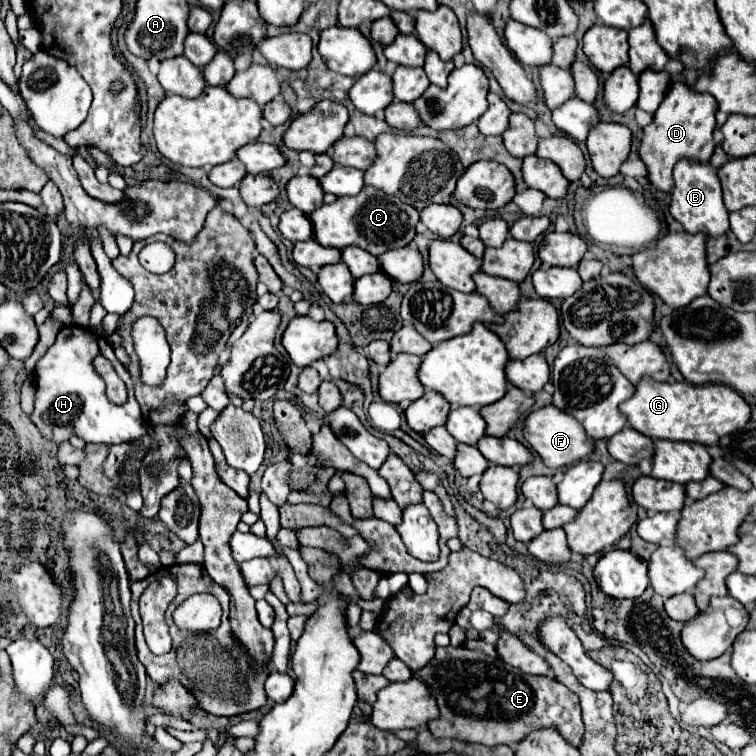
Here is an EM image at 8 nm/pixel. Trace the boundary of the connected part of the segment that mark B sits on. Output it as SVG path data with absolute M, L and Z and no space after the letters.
M680 160L676 164L670 214L684 226L688 234L704 232L710 238L718 238L730 232L730 220L728 220L728 210L722 200L720 180L716 176L716 170L710 164L688 162L688 160Z

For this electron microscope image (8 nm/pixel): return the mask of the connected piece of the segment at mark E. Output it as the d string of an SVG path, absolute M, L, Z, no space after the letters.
M462 646L436 648L434 658L412 676L422 680L438 702L440 716L428 722L428 730L436 738L456 736L464 742L498 746L518 742L538 728L556 728L572 746L582 742L584 724L578 696L554 678L524 674L500 658L490 658Z

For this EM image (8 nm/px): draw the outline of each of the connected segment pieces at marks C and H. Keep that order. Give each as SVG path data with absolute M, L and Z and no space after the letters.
M364 186L356 196L342 196L332 204L320 206L310 214L310 220L314 236L322 246L342 250L354 244L374 256L380 256L382 252L388 252L392 248L406 246L414 238L418 224L418 210L400 202L398 198L382 194L372 186Z
M64 326L56 342L36 364L36 400L30 420L40 430L42 438L54 444L62 444L68 436L78 436L86 444L122 444L134 438L146 436L146 424L140 418L140 406L134 398L134 384L128 370L116 360L112 346L106 342L106 358L112 362L114 370L126 382L128 402L116 406L108 402L104 392L104 380L94 372L92 360L100 354L98 336L88 328Z

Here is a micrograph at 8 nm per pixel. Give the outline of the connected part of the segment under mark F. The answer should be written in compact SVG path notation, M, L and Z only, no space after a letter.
M552 404L530 412L528 418L524 420L522 432L524 432L524 438L528 442L528 448L532 452L536 452L548 468L572 466L578 460L586 458L594 450L594 440L590 440L586 436L586 432L582 432L582 426L572 416L566 416L566 412L554 408Z

